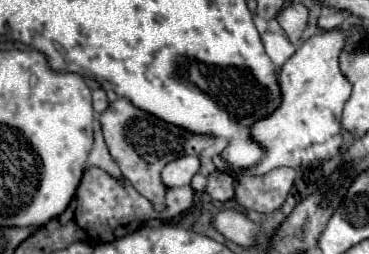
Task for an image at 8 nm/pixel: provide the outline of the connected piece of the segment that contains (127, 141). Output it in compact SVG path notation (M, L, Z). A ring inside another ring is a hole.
M125 97L113 101L103 111L101 125L103 125L103 135L107 141L107 147L113 155L113 159L117 161L121 173L127 175L127 179L133 183L133 187L153 203L155 211L165 209L167 187L161 181L161 169L169 161L175 161L183 155L199 155L203 149L211 147L217 141L213 135L191 133L191 131L171 125L147 111L141 111Z

